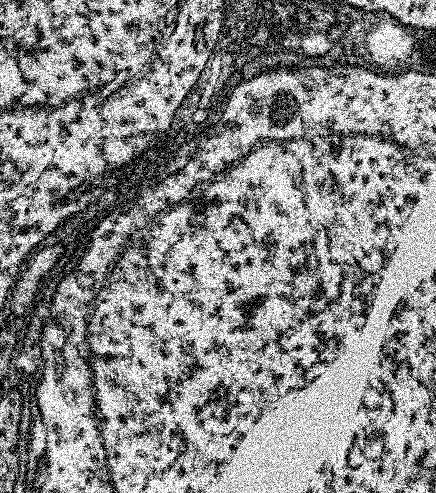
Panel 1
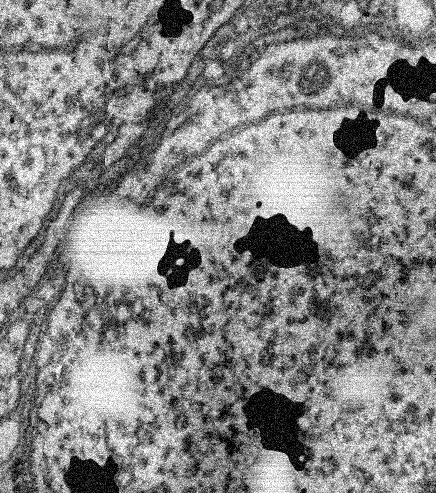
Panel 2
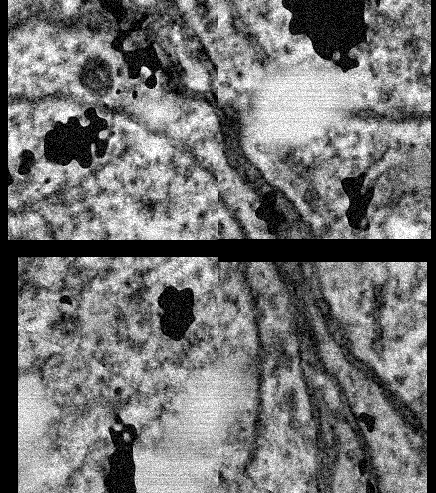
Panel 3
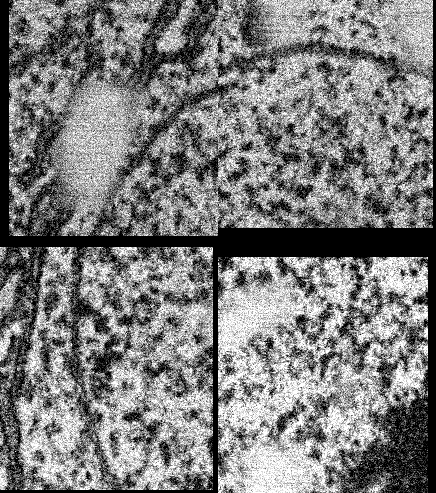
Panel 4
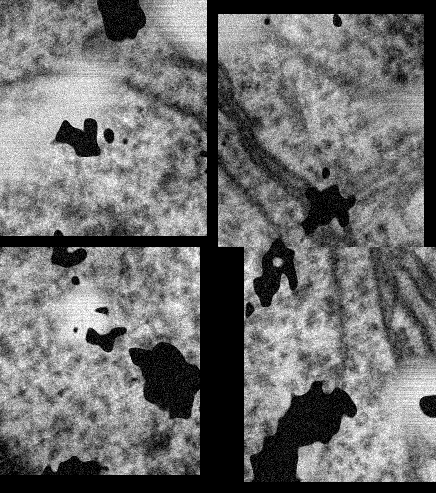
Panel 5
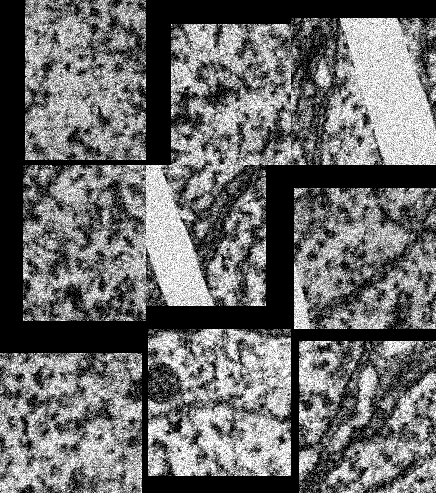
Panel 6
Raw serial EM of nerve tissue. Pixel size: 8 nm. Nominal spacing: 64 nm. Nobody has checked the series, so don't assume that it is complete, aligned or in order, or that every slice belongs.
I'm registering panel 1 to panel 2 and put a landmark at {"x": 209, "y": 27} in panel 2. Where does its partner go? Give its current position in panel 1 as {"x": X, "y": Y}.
{"x": 189, "y": 73}

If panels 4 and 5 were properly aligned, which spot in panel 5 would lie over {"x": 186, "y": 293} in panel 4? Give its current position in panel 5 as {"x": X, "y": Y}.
{"x": 182, "y": 289}

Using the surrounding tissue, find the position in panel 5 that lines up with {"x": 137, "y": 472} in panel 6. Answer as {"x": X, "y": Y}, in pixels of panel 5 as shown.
{"x": 13, "y": 426}

